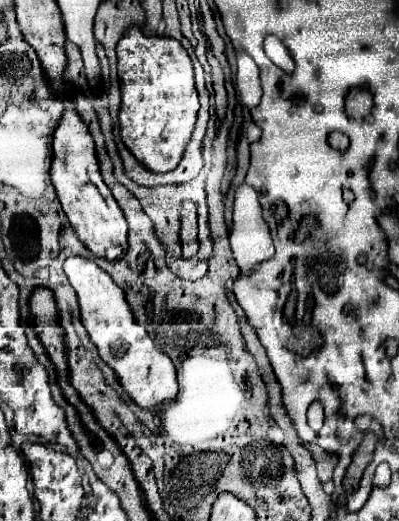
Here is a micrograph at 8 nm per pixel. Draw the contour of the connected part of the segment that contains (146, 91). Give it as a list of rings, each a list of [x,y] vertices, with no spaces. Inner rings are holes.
[[[138,26],[126,30],[116,46],[122,102],[120,138],[132,156],[152,172],[170,172],[182,160],[198,114],[194,68],[182,44],[168,36],[146,36]]]

